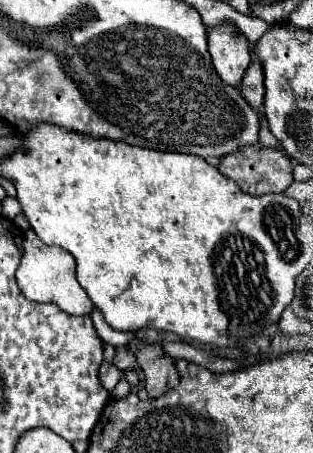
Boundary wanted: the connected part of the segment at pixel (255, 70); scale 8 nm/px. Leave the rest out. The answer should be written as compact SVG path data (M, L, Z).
M252 62L250 68L246 70L242 82L240 82L240 92L248 100L254 110L260 110L264 104L264 70L260 62Z

